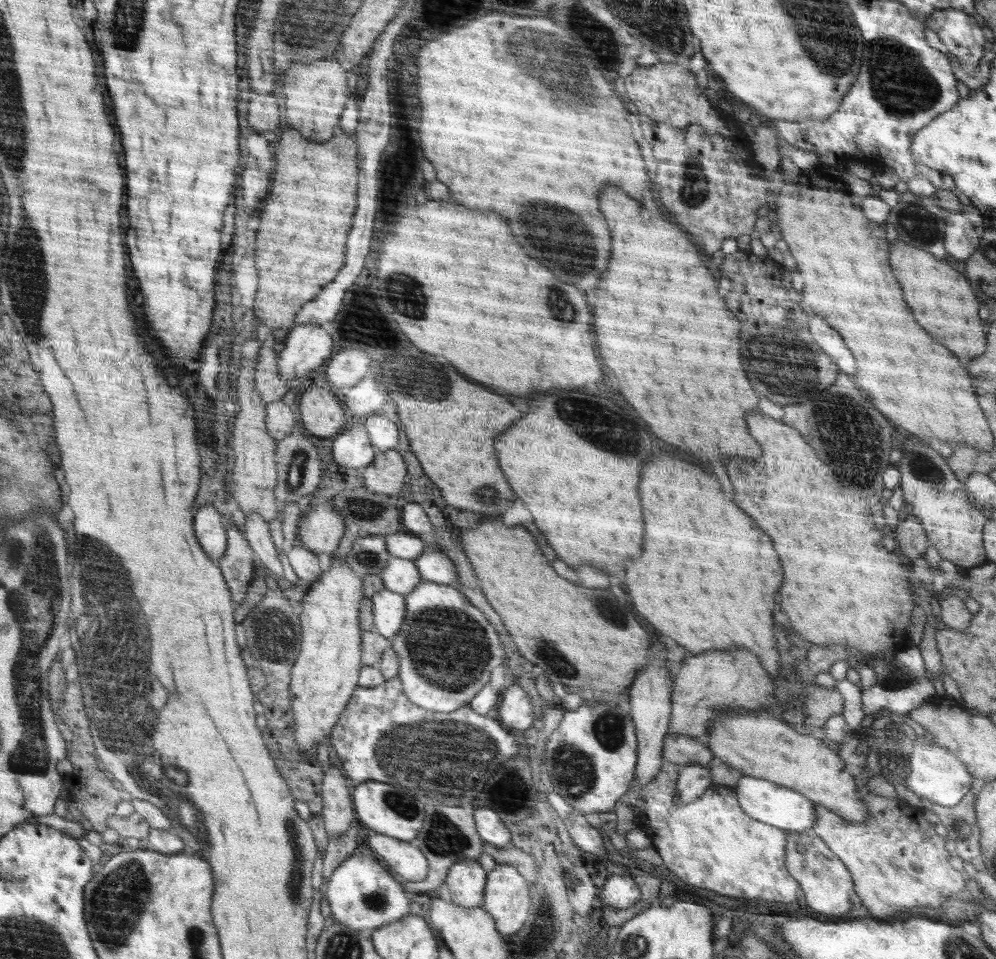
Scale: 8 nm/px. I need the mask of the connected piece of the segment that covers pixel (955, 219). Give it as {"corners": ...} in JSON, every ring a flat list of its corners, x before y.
{"corners":[[950,212,946,217,943,245,948,254,958,260,966,260,980,244,980,232,974,232,974,224,962,212]]}

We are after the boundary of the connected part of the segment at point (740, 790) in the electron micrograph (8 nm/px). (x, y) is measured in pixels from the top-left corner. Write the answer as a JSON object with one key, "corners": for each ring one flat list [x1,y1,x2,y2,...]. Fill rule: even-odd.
{"corners":[[742,776,737,784,735,792,739,805,750,818,755,818,786,832,810,830,817,821,817,811,814,810,813,801,796,790,753,776]]}

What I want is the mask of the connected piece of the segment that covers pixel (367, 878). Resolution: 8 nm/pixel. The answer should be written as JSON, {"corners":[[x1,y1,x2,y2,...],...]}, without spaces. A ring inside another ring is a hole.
{"corners":[[352,855,334,870,327,885,326,900,331,908,331,920,354,930,374,930,410,916,410,900,402,894,400,884,374,858]]}

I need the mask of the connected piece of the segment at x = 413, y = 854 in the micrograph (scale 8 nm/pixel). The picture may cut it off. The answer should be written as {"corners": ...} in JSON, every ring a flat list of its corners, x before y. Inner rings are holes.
{"corners":[[374,834,368,838,368,846,391,866,392,872,403,881,424,881,429,872,429,861,424,852,408,842]]}

